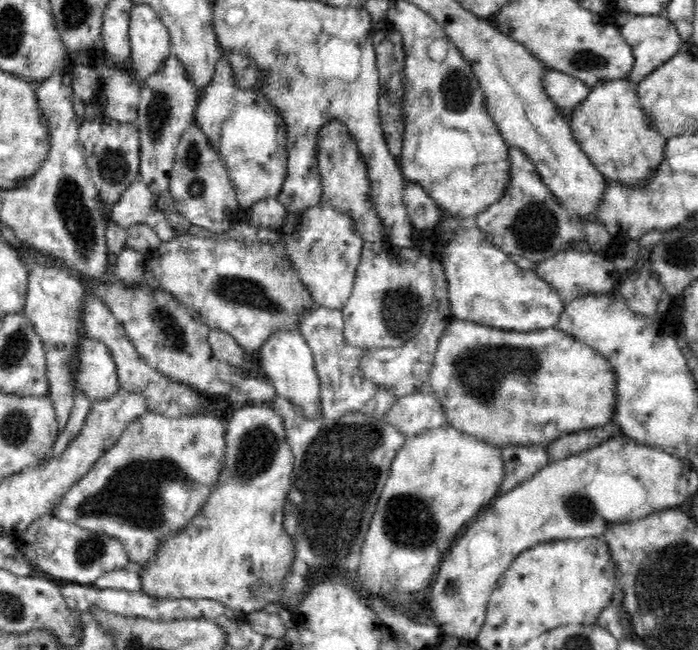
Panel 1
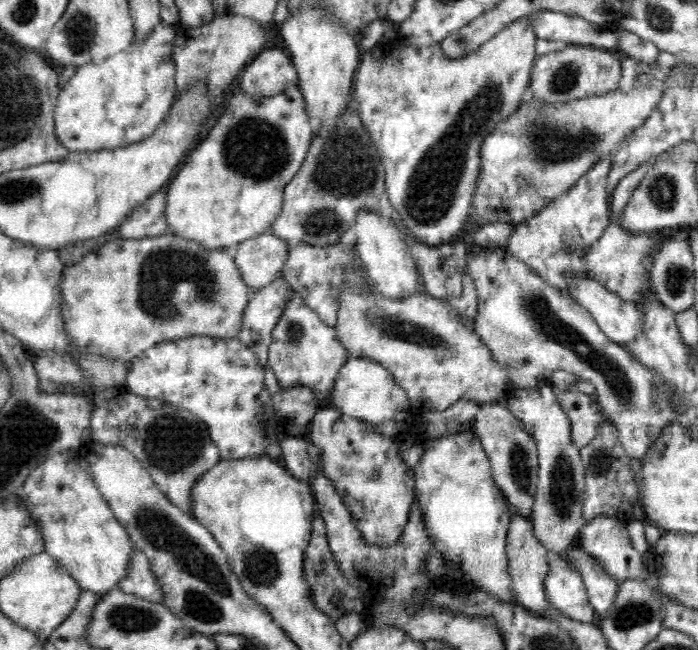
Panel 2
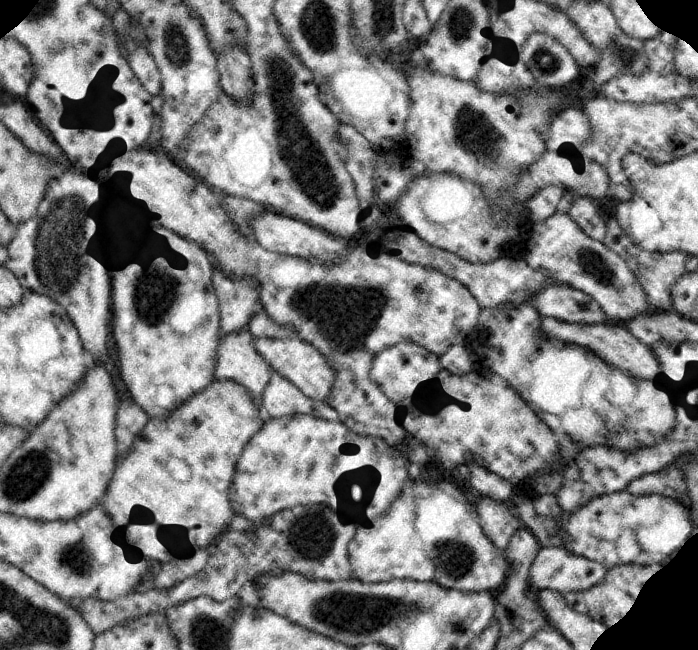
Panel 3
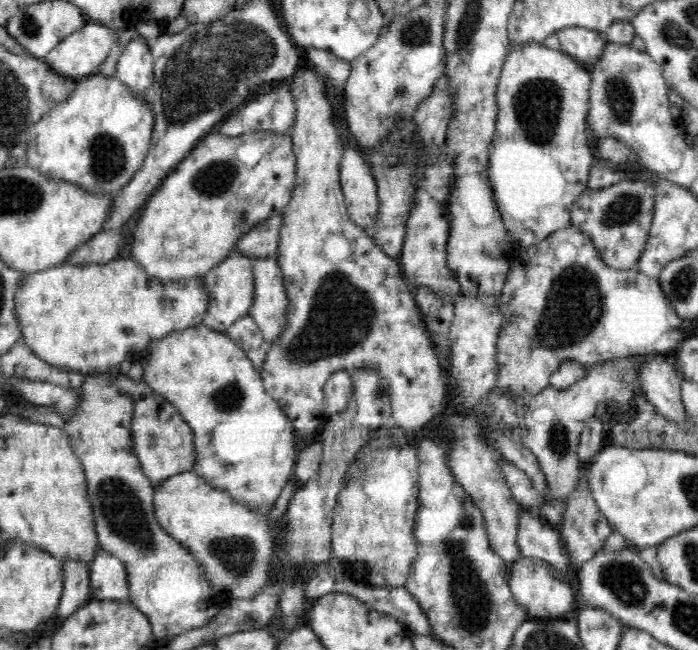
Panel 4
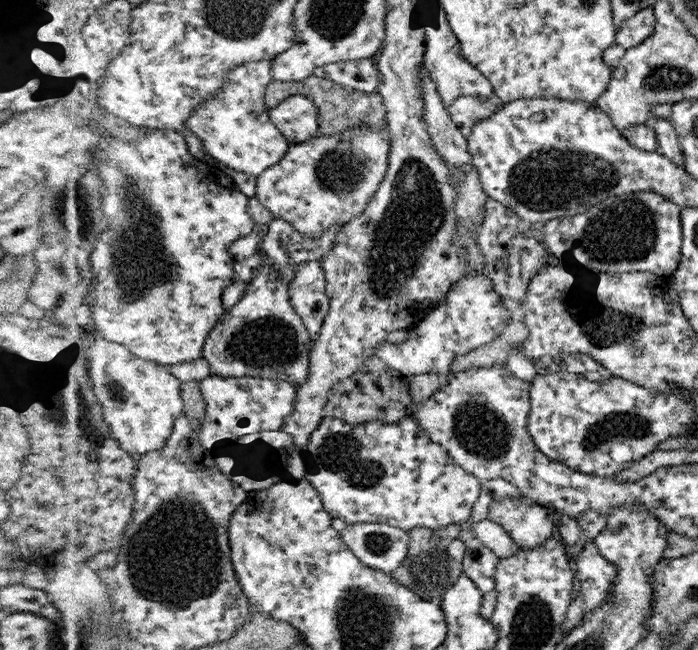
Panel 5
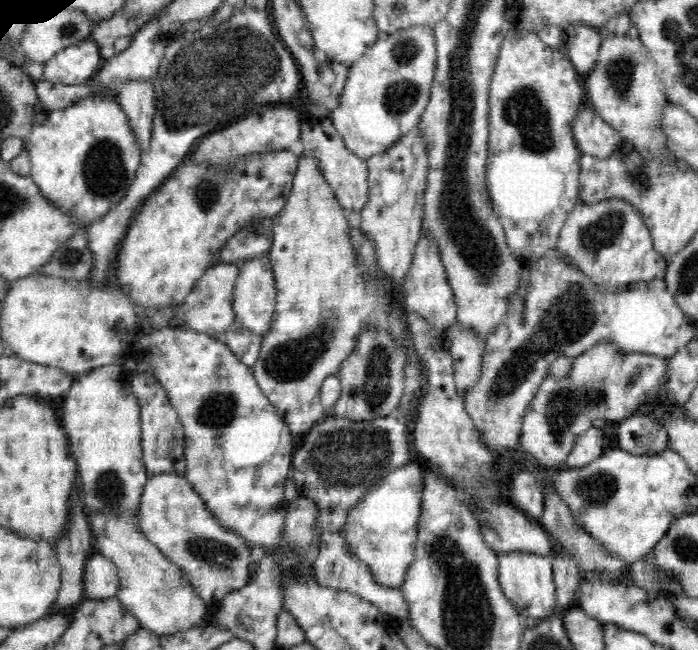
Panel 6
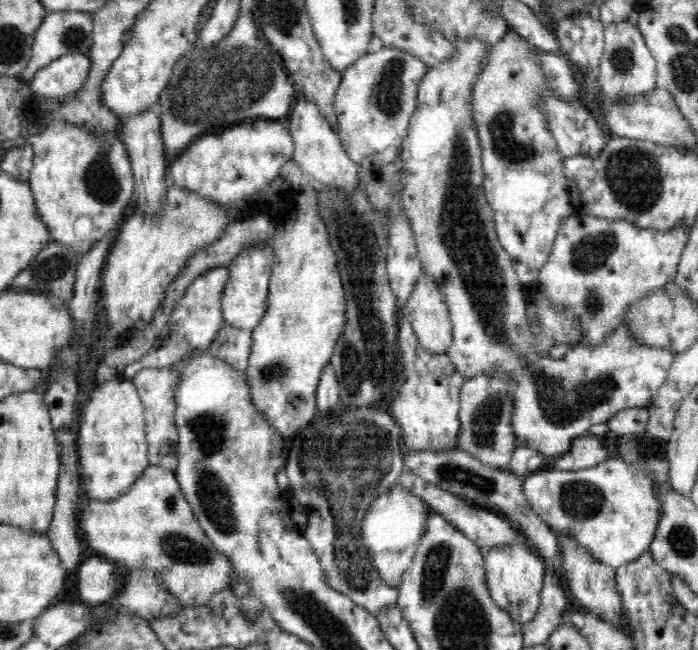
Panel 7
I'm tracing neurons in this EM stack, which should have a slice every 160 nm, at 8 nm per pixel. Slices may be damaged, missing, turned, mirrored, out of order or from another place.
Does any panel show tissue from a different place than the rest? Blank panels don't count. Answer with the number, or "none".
5

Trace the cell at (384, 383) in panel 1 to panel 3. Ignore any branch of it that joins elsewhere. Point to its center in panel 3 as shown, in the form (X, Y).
(282, 398)

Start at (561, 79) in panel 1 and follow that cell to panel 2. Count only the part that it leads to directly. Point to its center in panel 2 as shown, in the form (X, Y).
(139, 581)

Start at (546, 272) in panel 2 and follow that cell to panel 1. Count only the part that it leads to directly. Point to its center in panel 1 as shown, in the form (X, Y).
(24, 496)

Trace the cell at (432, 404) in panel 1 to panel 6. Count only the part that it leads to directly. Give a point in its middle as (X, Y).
(210, 309)

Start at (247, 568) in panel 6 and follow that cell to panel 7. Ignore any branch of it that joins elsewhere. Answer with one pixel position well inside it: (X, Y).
(152, 526)

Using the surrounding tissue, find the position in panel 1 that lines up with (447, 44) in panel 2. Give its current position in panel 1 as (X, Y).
(219, 593)

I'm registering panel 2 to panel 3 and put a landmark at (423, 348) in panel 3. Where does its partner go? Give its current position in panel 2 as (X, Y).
(383, 395)

